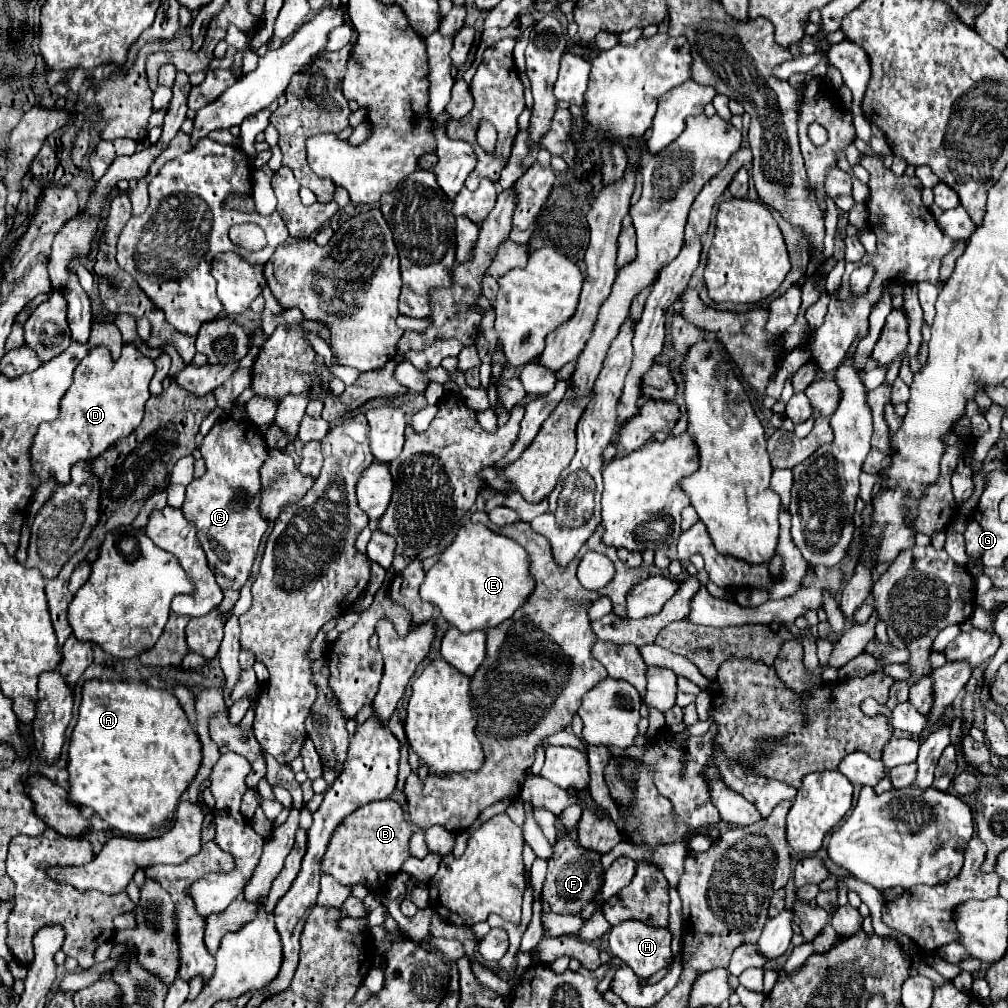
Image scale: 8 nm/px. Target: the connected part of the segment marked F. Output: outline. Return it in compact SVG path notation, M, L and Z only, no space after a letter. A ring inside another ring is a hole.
M559 837L553 847L553 857L549 859L547 879L543 885L543 899L549 903L551 911L559 913L579 913L587 903L593 901L597 887L601 885L601 865L599 865L599 853L583 849L577 841L571 837Z

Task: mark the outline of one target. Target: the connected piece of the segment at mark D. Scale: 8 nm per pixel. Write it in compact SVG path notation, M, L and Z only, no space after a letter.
M131 343L123 347L119 361L111 361L107 349L93 349L75 369L73 385L61 399L59 419L39 425L29 453L35 477L41 483L53 479L57 487L63 487L71 481L69 473L75 463L93 461L119 439L131 435L143 421L145 403L151 397L149 383L153 373L153 361L141 355Z

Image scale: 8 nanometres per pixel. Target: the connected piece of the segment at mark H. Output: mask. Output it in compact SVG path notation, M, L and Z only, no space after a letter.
M623 921L621 925L611 927L609 931L609 949L615 957L621 957L627 961L627 965L639 975L639 977L651 977L663 967L669 967L673 961L671 953L671 933L669 929L653 927L643 921Z

